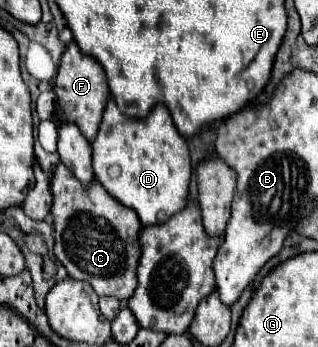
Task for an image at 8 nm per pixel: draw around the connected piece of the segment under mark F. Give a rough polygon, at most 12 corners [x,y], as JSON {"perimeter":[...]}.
{"perimeter":[[75,42],[61,56],[53,90],[57,120],[91,142],[109,86],[103,66]]}

